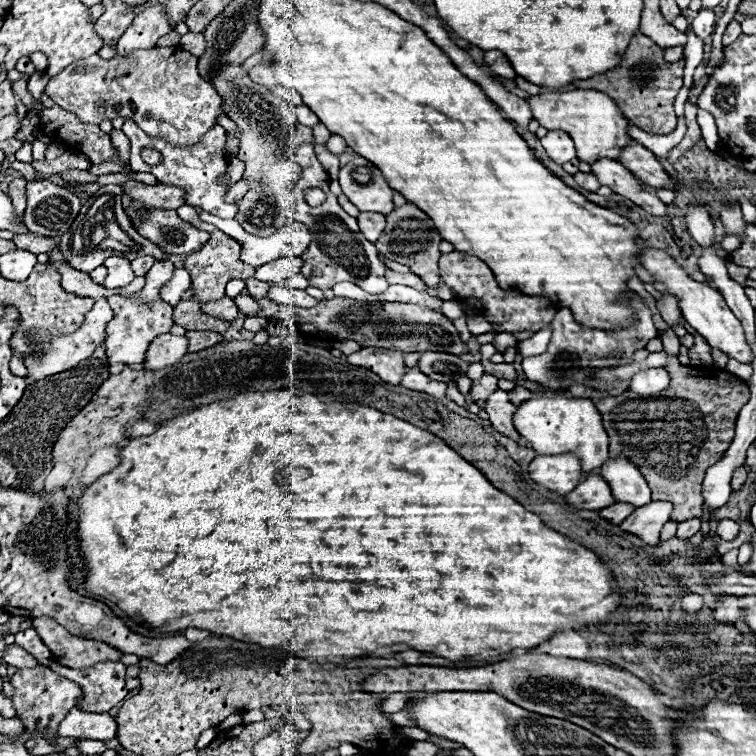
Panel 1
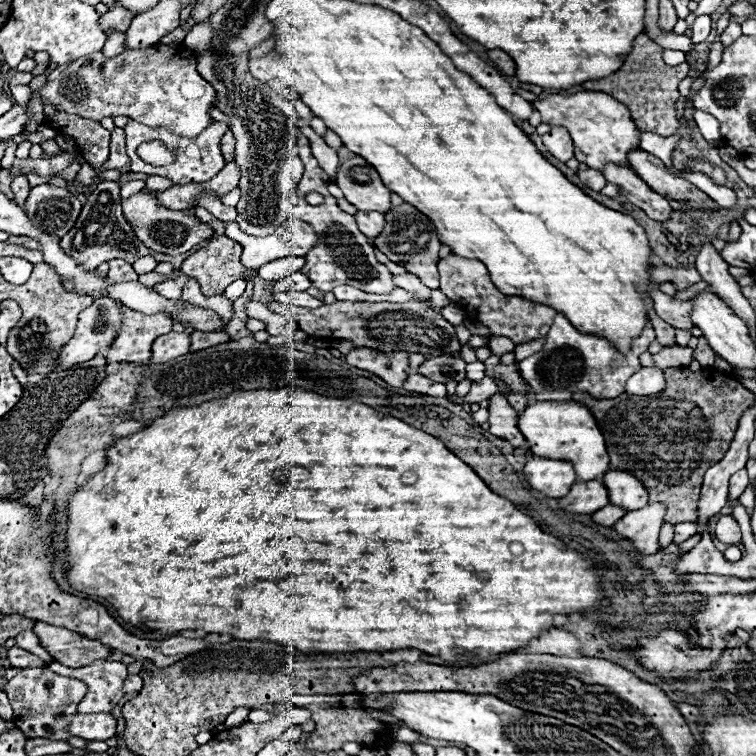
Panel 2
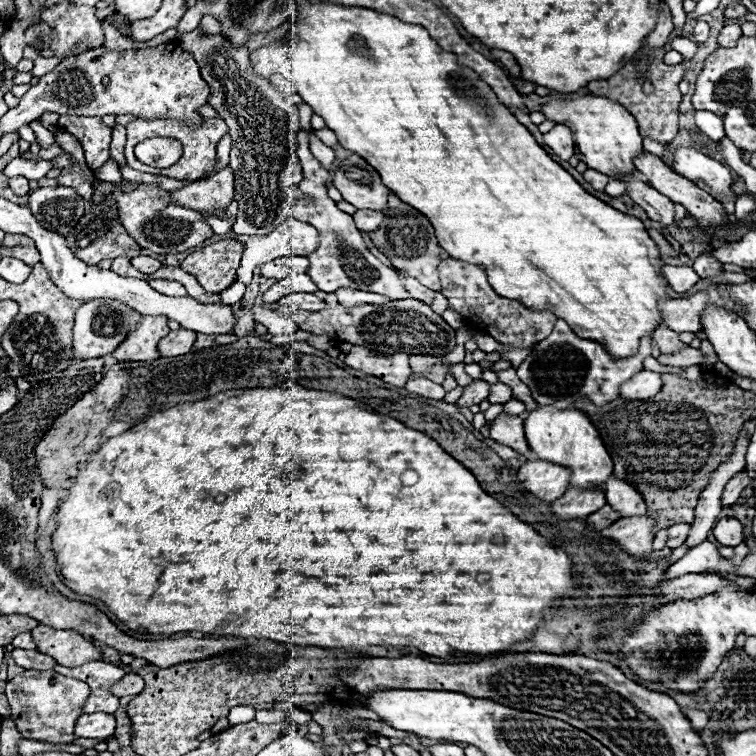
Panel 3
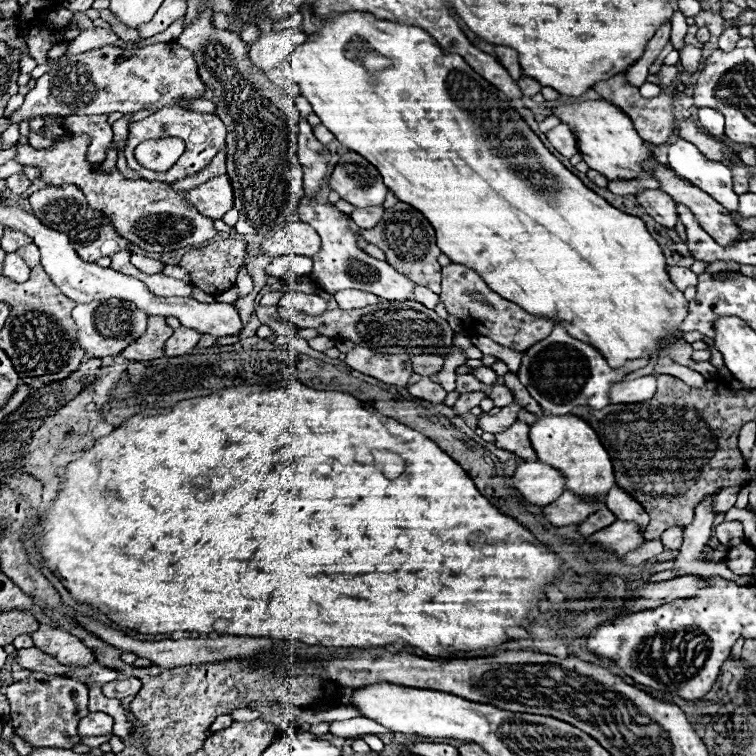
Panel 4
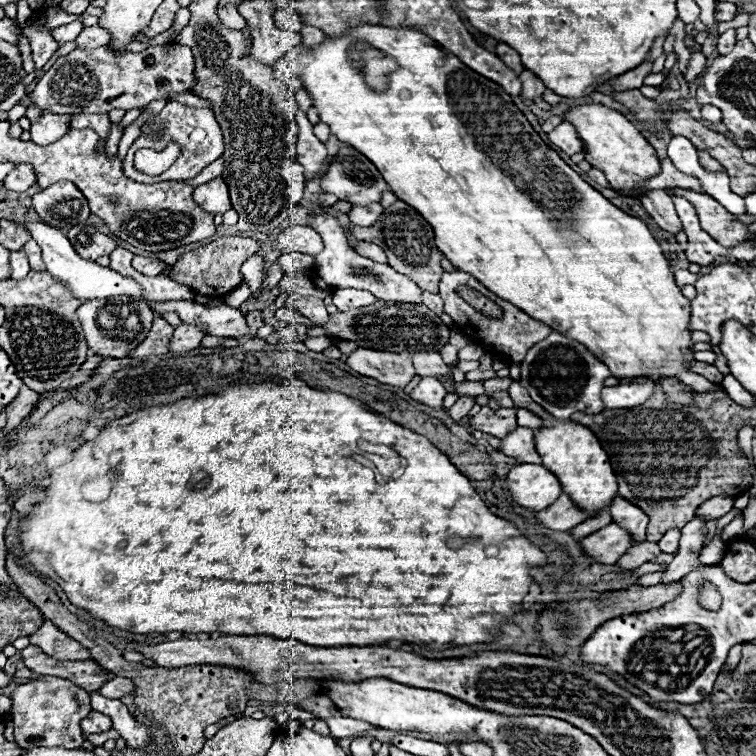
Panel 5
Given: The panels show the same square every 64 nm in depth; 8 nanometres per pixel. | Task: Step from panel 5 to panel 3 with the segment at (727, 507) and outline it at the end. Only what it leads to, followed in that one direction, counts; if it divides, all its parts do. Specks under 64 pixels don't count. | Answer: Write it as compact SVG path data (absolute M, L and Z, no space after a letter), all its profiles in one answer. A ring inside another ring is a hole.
M746 470L738 472L738 474L726 484L724 494L722 494L722 504L724 504L724 506L732 506L732 504L736 504L738 498L740 498L740 494L742 494L742 490L744 490L748 484L750 484L748 472L746 472Z

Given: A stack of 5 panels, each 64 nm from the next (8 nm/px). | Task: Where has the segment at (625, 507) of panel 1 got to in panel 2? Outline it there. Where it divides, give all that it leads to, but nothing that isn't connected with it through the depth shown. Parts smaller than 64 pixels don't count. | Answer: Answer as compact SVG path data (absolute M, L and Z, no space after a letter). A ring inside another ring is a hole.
M608 504L606 508L600 508L598 512L594 512L594 514L592 514L592 520L598 522L598 524L602 524L602 526L612 526L612 524L616 524L616 520L620 520L626 512L628 512L628 510L624 510L624 508L618 508L618 506Z

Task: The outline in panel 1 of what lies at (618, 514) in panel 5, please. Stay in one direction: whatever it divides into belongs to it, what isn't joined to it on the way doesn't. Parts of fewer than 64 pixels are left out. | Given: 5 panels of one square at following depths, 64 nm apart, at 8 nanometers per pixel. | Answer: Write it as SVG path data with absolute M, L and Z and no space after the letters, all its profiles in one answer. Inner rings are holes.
M628 456L608 458L606 464L602 464L600 474L604 476L604 480L608 480L616 502L634 506L644 506L650 502L650 488L636 464L628 460Z

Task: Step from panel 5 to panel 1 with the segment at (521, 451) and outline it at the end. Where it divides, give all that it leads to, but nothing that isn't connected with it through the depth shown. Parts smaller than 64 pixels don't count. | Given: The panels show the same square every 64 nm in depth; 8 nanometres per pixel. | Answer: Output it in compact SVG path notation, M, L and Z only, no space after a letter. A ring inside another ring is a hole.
M504 390L492 392L492 394L484 400L484 410L488 412L490 422L492 422L492 426L494 426L498 432L510 436L510 438L516 440L516 442L520 440L520 434L518 434L516 428L512 426L512 414L516 412L516 406L508 400L508 392L504 392Z

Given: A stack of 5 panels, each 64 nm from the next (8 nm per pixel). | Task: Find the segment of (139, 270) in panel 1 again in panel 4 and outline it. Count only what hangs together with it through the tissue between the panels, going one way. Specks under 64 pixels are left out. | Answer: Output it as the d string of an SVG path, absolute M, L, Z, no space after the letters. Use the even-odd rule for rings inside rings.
M132 254L132 264L134 264L140 272L144 272L144 274L158 274L158 272L164 268L162 262L152 260L152 258L146 258L146 256L140 256L140 254Z

